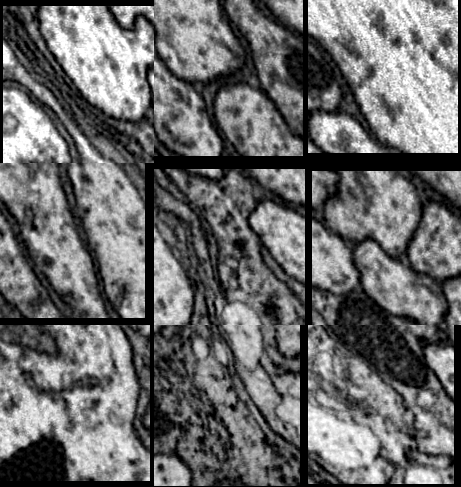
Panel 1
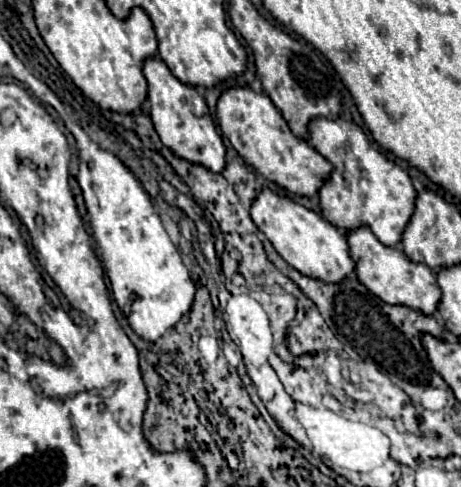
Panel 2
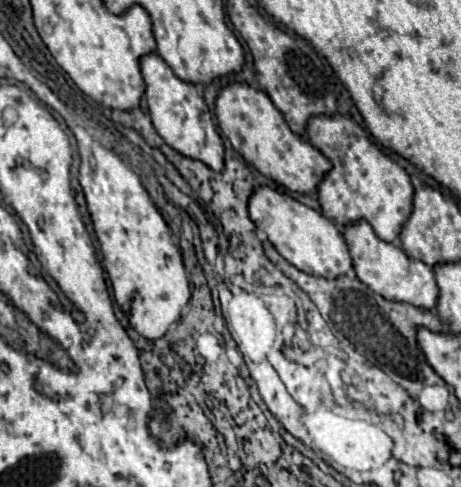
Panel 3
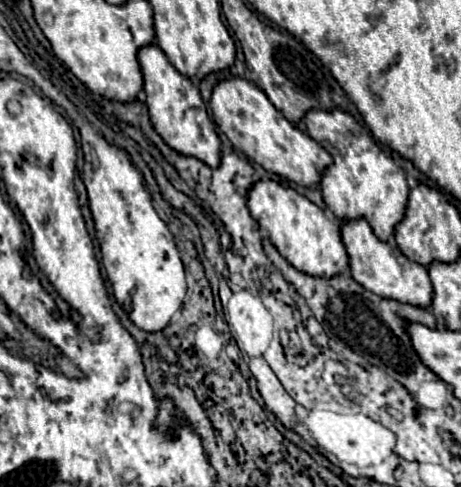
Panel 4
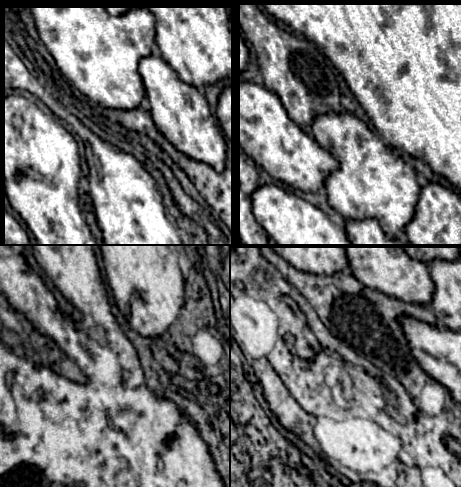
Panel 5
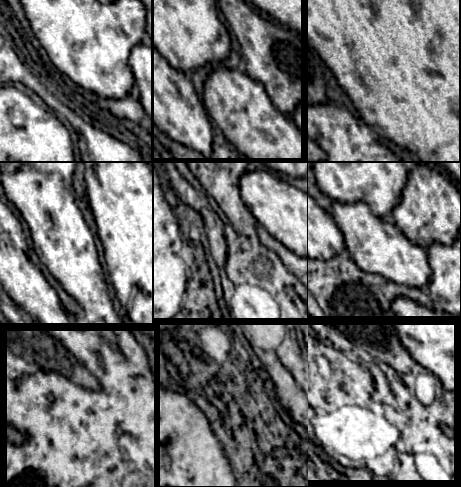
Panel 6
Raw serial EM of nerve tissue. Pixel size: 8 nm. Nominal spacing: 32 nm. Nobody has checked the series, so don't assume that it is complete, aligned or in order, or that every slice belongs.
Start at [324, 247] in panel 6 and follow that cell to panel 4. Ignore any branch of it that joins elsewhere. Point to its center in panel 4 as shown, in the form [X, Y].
[312, 243]

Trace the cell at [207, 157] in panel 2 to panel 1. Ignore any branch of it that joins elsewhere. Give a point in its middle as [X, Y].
[176, 110]

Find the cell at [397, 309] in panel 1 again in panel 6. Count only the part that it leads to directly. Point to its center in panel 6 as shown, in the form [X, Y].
[380, 248]

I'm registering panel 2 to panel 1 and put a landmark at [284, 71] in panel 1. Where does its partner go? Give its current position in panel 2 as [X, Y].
[289, 78]

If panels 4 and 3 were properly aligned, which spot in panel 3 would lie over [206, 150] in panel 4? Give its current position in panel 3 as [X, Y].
[209, 150]

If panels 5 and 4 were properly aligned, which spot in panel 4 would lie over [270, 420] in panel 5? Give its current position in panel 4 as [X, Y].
[267, 413]

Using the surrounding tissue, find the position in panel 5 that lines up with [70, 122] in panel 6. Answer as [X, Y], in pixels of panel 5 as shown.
[78, 132]

